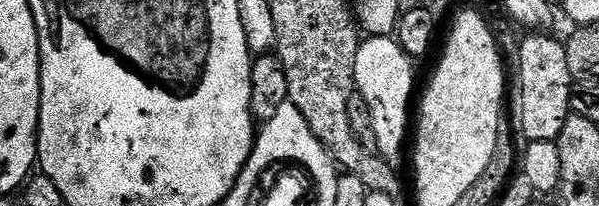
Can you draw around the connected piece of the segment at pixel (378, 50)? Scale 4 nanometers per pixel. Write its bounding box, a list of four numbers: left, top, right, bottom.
[355,36,415,158]

